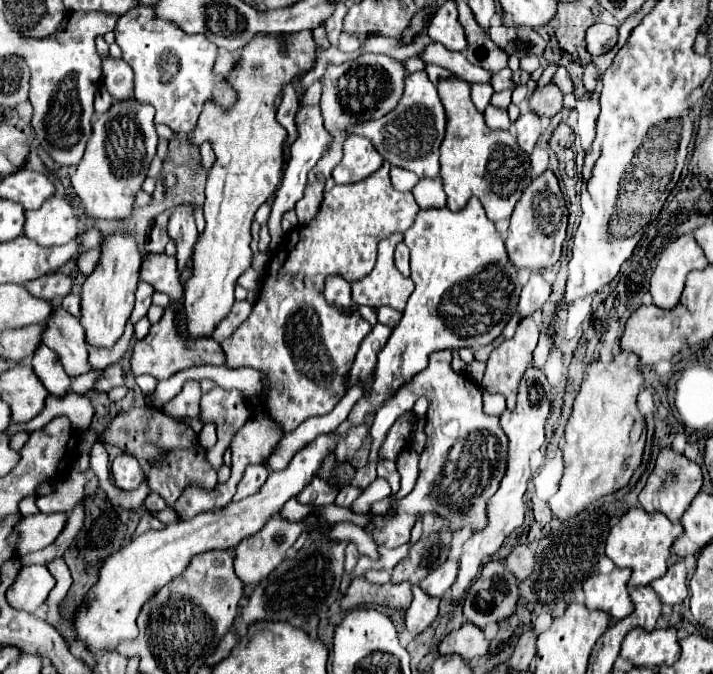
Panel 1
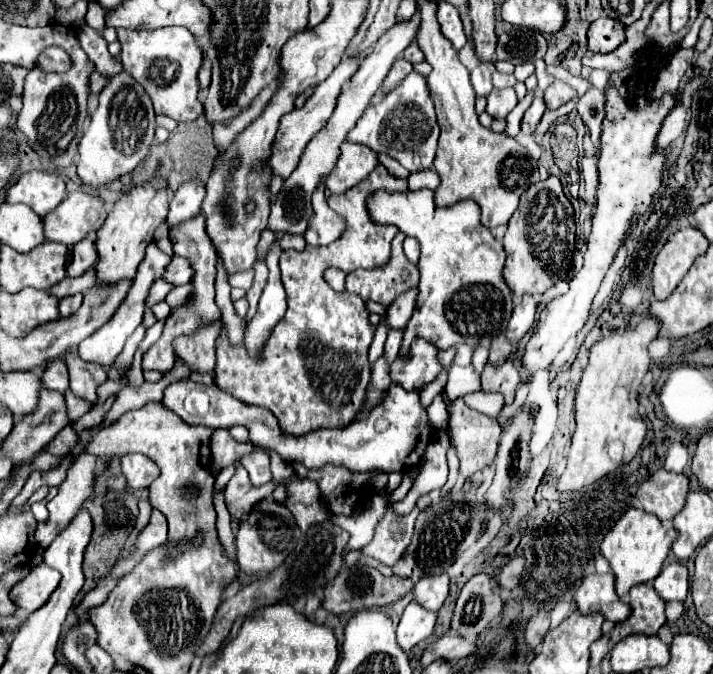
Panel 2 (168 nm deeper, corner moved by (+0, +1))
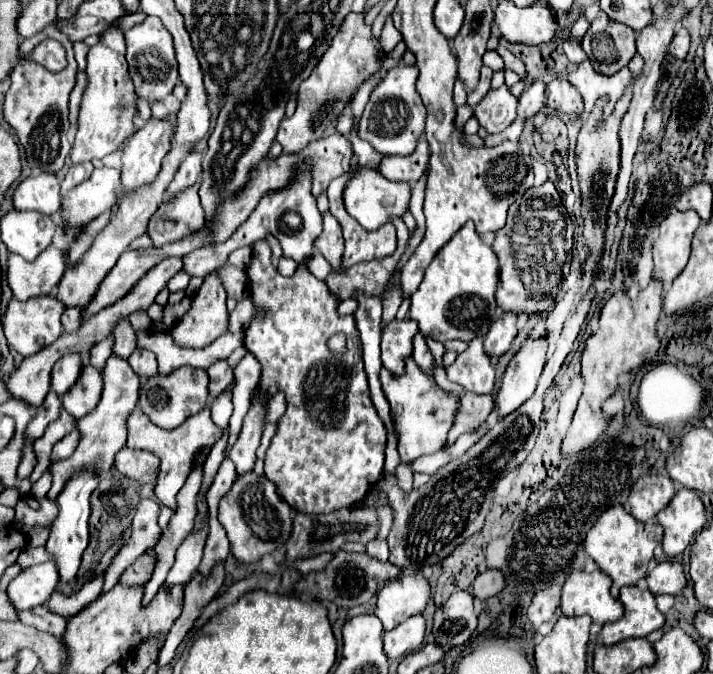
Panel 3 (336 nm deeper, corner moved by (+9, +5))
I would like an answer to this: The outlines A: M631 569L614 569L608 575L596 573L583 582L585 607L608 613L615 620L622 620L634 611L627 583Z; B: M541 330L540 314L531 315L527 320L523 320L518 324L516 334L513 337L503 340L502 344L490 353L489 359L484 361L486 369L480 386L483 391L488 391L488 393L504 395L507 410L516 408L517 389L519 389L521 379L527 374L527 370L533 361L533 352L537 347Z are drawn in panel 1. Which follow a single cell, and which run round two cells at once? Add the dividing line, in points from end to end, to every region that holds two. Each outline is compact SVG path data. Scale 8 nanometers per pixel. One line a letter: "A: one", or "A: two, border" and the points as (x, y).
A: one
B: one

